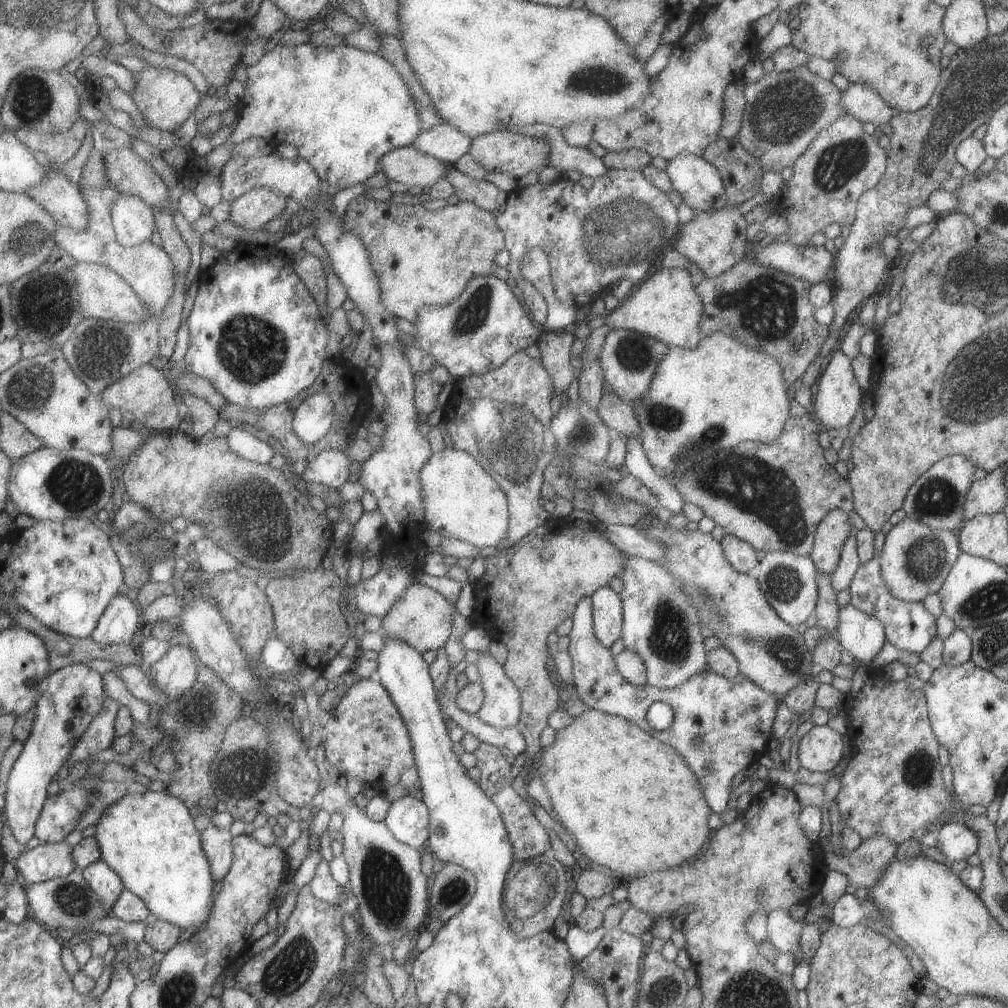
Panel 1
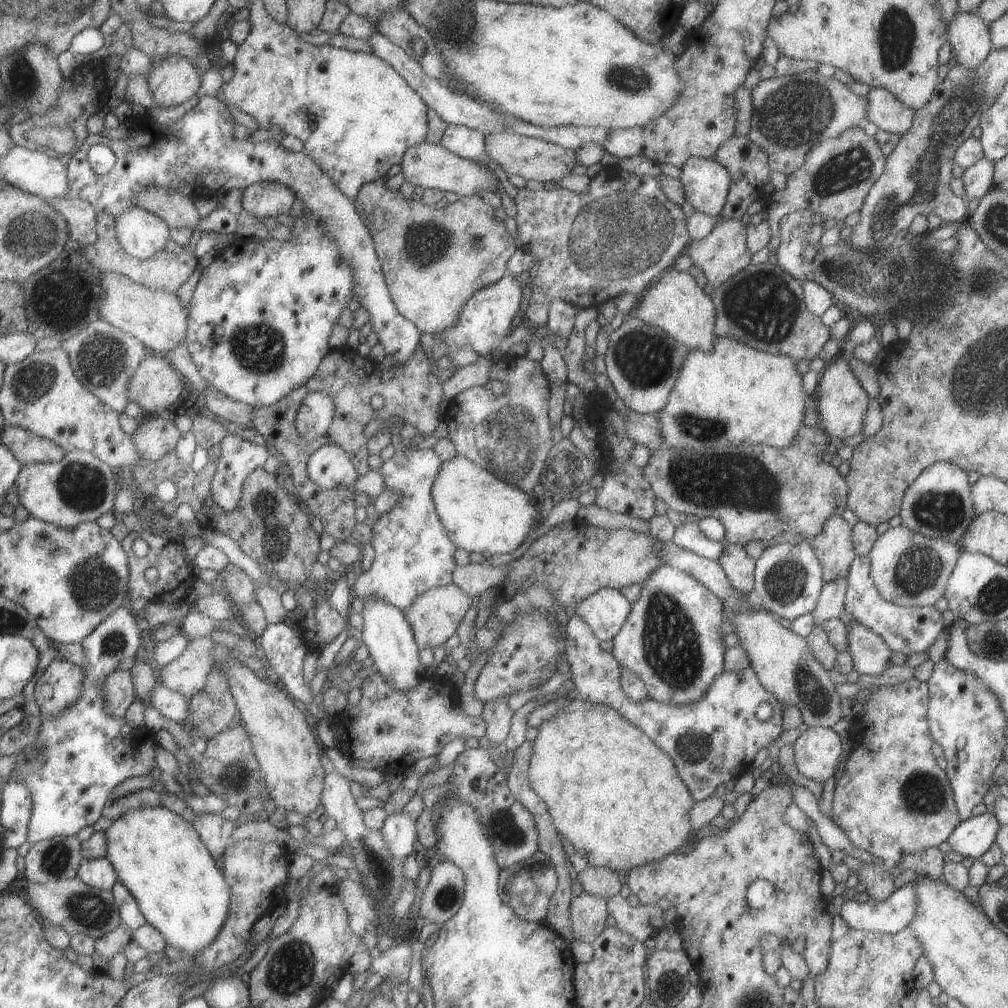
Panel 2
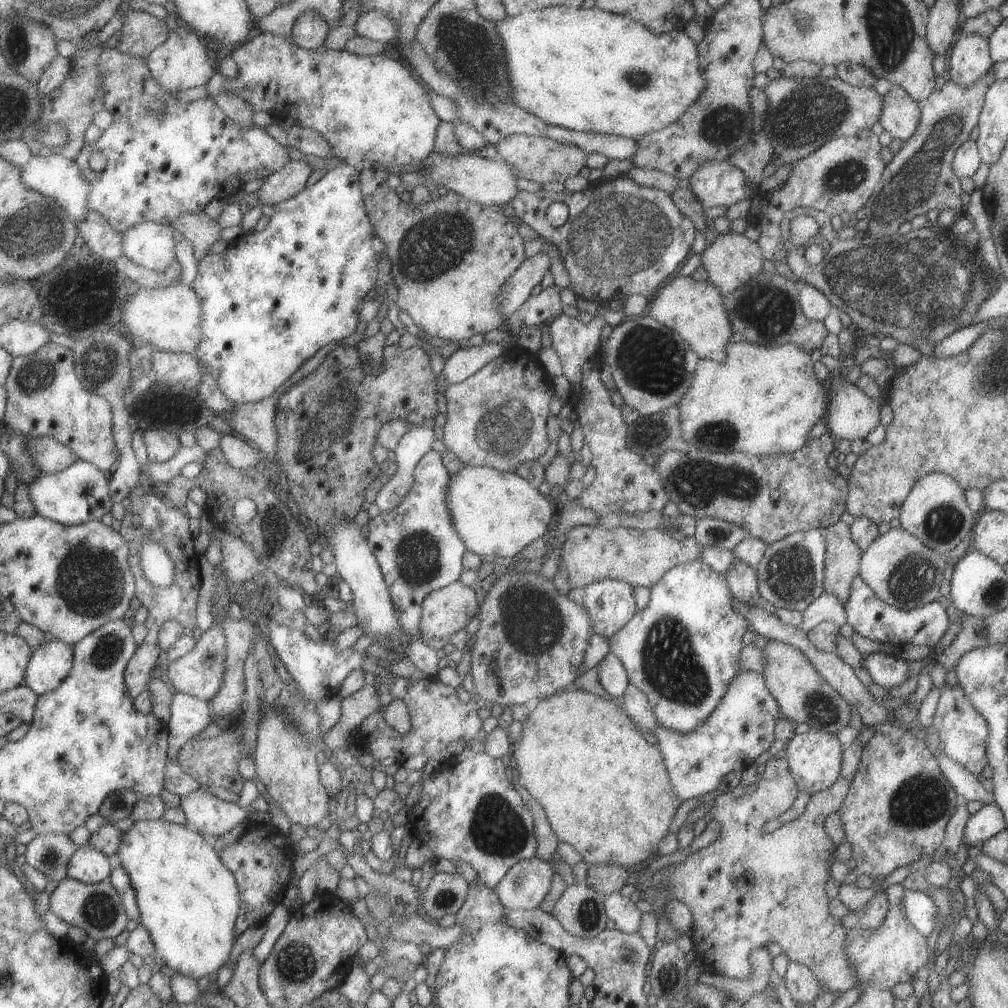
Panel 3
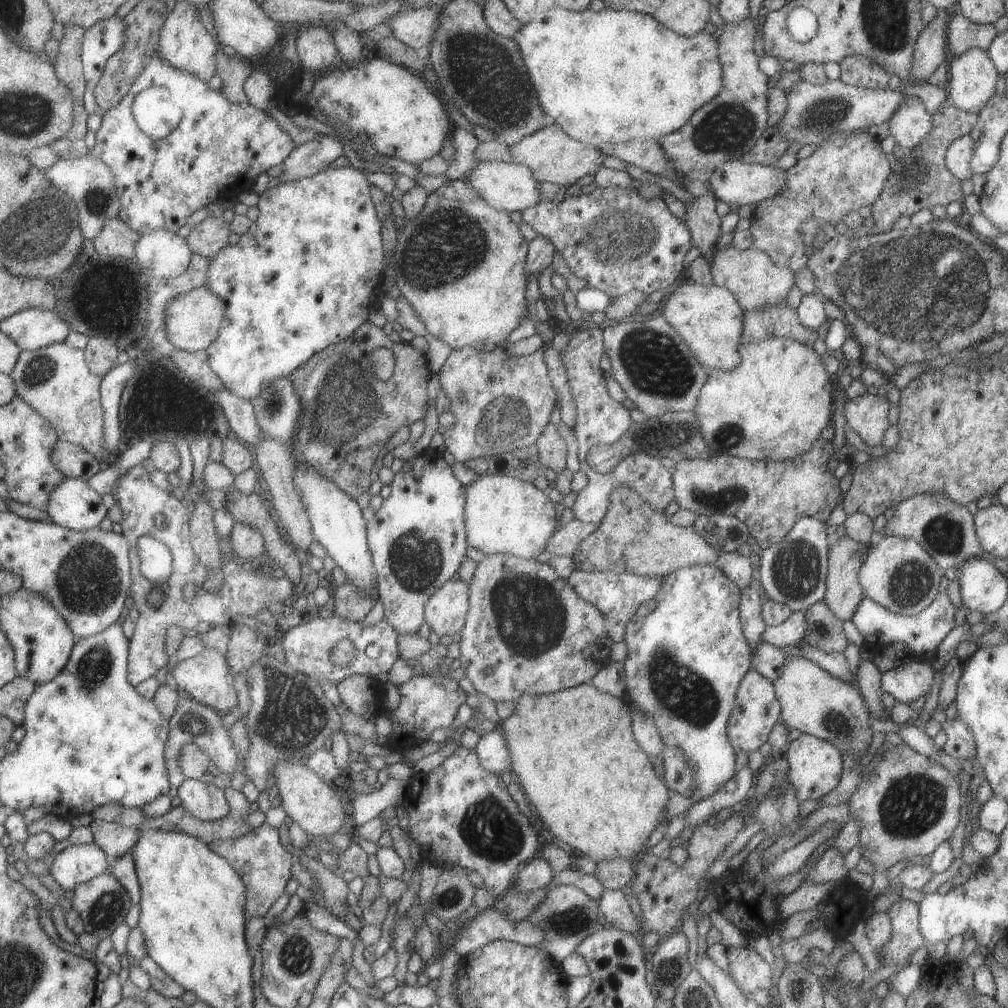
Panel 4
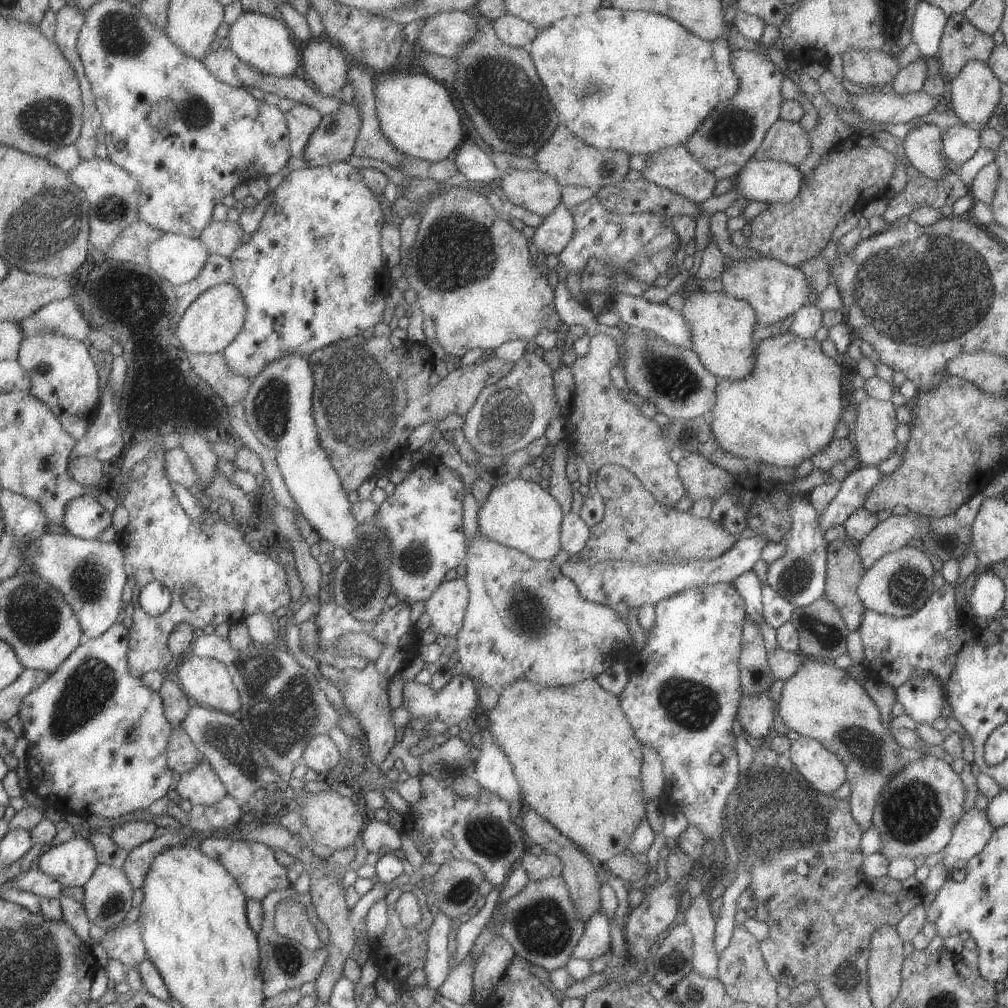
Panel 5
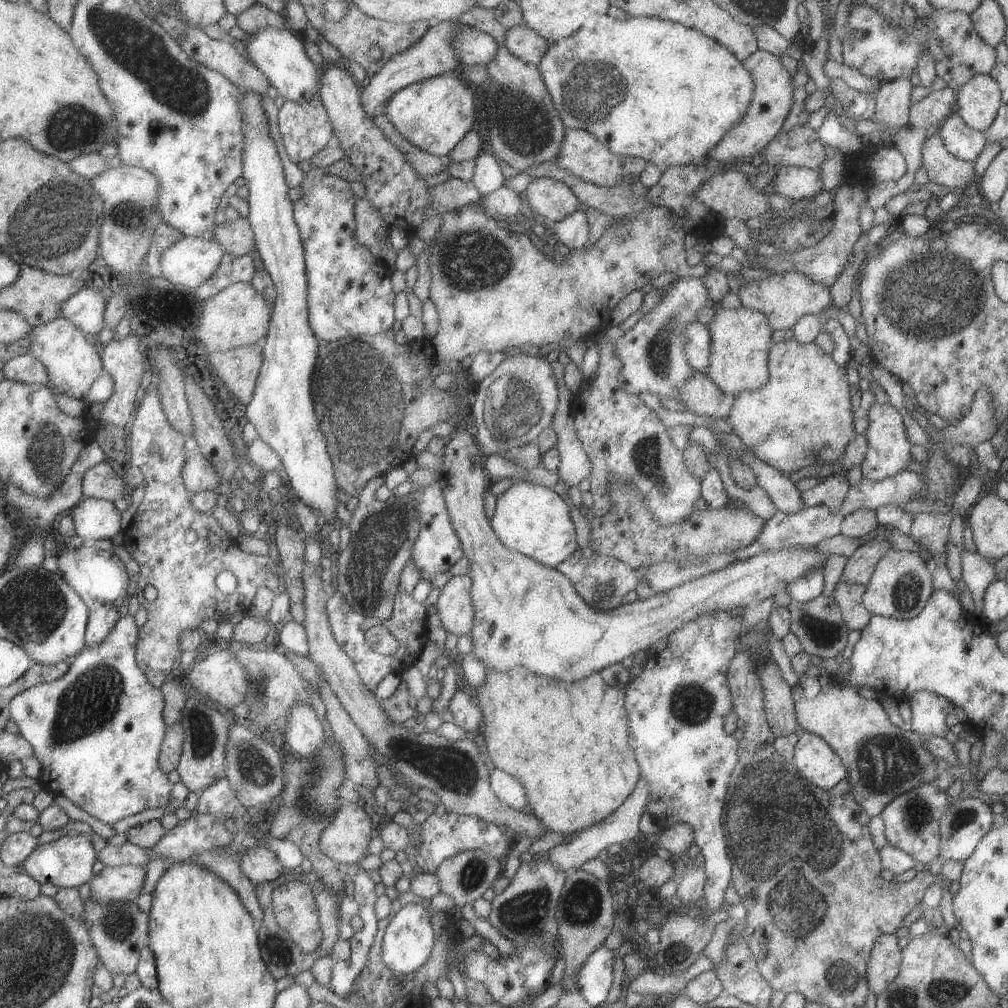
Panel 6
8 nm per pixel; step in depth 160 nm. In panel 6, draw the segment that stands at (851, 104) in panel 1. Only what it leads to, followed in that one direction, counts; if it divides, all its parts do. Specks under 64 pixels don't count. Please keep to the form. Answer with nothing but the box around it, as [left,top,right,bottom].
[920,130,975,189]

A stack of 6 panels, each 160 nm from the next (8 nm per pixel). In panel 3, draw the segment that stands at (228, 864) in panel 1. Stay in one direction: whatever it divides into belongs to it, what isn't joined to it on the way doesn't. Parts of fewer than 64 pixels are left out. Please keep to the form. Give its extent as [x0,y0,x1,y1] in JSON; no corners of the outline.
[179,788,248,839]

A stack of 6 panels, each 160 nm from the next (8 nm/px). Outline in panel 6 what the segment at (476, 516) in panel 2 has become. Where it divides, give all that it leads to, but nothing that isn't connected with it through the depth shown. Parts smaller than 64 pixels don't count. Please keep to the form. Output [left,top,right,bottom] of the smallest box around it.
[488,481,578,568]

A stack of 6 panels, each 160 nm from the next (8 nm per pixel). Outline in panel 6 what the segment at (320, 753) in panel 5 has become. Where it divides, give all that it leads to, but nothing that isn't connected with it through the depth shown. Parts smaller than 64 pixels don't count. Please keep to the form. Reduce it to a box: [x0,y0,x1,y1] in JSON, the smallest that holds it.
[284,702,325,756]

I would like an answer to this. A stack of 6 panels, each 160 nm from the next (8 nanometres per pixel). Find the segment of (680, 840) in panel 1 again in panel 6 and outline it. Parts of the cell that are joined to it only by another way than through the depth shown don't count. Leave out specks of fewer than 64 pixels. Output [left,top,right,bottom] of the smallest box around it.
[475,666,641,838]

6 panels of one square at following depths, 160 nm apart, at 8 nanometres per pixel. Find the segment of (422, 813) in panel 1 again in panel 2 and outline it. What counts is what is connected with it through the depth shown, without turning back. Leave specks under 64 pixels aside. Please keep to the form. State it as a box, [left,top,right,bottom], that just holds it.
[380,811,419,859]

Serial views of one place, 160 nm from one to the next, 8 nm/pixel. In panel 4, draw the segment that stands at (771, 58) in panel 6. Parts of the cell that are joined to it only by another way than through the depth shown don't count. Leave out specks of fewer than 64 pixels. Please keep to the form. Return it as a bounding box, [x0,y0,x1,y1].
[656,16,768,183]

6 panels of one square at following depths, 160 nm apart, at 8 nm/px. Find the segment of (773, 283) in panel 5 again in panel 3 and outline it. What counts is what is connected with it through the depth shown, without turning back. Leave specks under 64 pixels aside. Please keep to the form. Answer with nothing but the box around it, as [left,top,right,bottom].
[698,231,763,297]

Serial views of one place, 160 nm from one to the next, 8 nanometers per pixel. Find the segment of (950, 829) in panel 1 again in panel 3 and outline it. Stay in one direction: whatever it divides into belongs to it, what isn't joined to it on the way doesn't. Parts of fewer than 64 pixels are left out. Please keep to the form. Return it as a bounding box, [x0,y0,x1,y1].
[963,804,1006,847]

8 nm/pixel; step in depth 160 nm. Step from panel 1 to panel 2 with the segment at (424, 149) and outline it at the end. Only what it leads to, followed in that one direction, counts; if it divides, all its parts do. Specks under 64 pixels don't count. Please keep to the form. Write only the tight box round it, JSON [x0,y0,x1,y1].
[438,125,508,180]

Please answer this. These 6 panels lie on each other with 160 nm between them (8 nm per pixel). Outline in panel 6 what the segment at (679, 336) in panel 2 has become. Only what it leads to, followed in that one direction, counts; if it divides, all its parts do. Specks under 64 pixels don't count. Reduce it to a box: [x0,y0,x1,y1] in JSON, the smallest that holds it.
[706,306,773,395]

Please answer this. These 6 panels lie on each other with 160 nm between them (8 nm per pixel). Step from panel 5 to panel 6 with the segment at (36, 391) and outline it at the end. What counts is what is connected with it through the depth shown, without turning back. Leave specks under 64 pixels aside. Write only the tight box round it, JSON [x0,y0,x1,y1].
[29,316,106,401]

